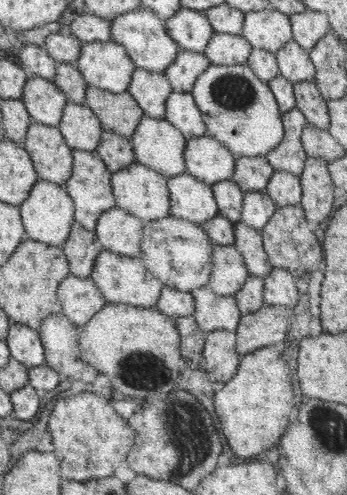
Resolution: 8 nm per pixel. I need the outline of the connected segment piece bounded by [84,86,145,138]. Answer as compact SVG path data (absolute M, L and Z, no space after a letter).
M89 86L84 100L100 119L103 130L112 131L124 137L132 136L140 118L145 115L128 91L112 93Z

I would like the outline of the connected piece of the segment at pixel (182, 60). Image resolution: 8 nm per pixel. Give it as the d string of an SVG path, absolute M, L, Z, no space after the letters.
M180 50L164 74L173 91L191 94L196 80L210 65L204 53Z

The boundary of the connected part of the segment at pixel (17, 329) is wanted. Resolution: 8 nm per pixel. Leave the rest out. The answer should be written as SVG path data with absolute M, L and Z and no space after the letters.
M11 322L6 336L6 345L10 349L12 358L25 364L27 368L45 364L40 333L29 326Z

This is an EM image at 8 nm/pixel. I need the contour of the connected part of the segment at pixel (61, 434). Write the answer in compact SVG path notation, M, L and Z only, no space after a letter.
M96 389L55 401L49 418L48 428L54 446L62 450L66 462L70 456L70 462L86 464L88 478L112 477L119 468L118 464L127 460L132 444L135 444L135 430L116 413L108 394Z

